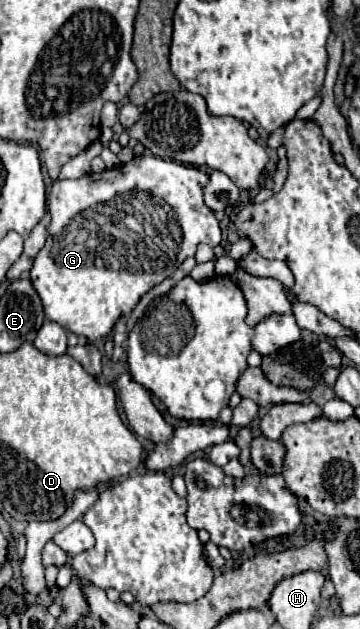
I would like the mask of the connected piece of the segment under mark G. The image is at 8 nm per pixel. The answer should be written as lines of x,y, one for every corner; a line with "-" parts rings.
148,149
141,155
137,155
133,161
125,163
123,167
117,169
107,169
103,173
89,173
81,179
73,179
73,181
55,181
51,187
51,195
49,195
49,213
51,213
51,225
49,225
49,235
47,235
47,243
45,247
37,253
35,261
33,261
33,269
31,269
31,281
43,301
43,309
45,309
45,317
49,321
55,321
59,325
63,325
67,331
75,333
75,335
83,335
89,341
93,339
105,339
113,325
117,323
117,319
121,315
127,315
133,311
133,307
137,305
137,301
149,291
153,289
157,283
165,281
167,277
171,277
177,267
187,259
195,255
195,249
199,243
207,243
211,247
217,247
221,243
221,229
219,223
215,219
215,213
205,205
203,201
203,189
209,181
209,175
193,165
183,165
183,163
175,163
175,161
165,161
155,157

